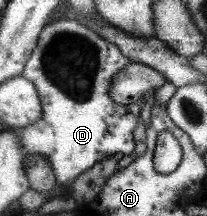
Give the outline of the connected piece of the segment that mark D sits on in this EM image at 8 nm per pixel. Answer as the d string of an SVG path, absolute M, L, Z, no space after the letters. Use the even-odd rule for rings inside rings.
M76 19L59 20L46 25L40 42L34 48L33 55L30 56L23 72L23 76L37 86L44 109L42 119L20 131L24 157L30 157L30 154L46 156L46 160L50 161L50 167L54 168L57 183L70 187L74 180L102 160L113 159L114 153L123 153L126 156L132 154L136 145L132 135L136 115L132 115L127 106L120 105L111 96L114 77L130 62L131 59L121 52L119 46L105 41L96 30L82 25Z

